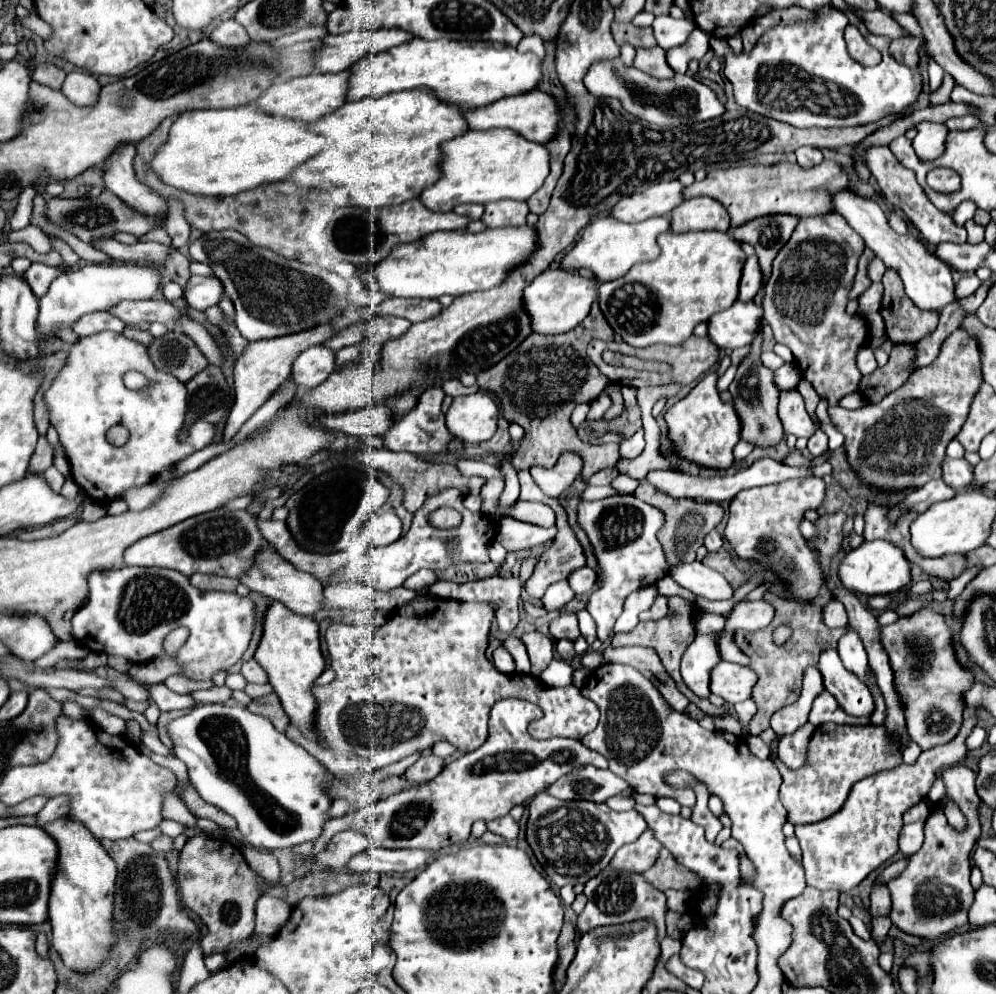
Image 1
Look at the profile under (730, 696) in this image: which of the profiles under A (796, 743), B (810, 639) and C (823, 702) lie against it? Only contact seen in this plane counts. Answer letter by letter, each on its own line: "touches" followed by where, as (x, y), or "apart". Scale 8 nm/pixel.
A: apart
B: touches (756, 679)
C: apart

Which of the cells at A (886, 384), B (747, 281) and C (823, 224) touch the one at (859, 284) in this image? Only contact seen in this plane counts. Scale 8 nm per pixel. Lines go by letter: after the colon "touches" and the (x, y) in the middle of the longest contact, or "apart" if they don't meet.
A: apart
B: apart
C: touches (854, 274)

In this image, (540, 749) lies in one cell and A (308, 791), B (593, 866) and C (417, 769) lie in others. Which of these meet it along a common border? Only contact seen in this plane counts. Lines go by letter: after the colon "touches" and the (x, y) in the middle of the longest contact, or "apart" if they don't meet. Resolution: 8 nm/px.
A: touches (313, 839)
B: touches (538, 792)
C: touches (437, 774)

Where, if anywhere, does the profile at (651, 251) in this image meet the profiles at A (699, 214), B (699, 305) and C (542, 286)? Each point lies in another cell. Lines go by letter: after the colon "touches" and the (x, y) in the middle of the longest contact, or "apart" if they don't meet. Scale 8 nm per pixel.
A: touches (669, 222)
B: touches (640, 262)
C: touches (565, 271)

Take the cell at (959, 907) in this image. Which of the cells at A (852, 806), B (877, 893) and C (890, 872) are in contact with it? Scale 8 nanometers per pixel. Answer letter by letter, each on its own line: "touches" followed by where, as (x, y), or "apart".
A: touches (950, 766)
B: touches (890, 899)
C: touches (900, 872)

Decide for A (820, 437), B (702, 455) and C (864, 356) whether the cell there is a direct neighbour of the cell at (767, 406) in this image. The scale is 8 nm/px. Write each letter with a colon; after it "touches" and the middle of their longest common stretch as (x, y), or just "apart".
A: apart
B: touches (739, 418)
C: apart

